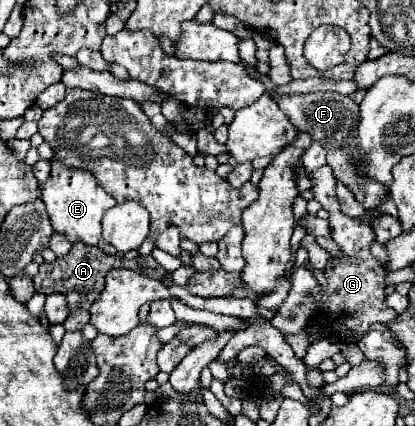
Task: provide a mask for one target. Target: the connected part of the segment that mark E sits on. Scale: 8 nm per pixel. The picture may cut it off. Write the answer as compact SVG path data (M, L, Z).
M53 160L51 178L41 186L41 192L43 192L41 200L47 206L51 226L55 232L65 234L69 242L81 240L89 246L97 246L97 242L101 240L101 218L117 202L95 182L95 178L89 172L71 170L71 168L65 168L59 160Z

